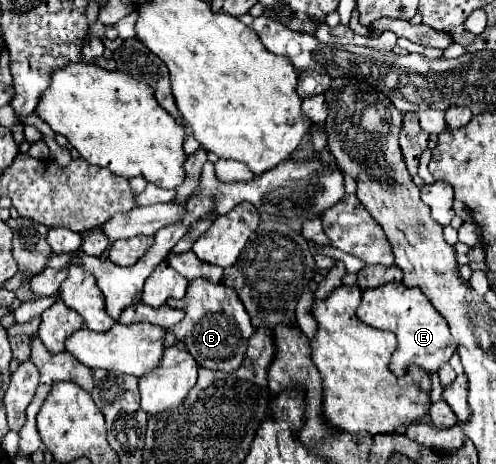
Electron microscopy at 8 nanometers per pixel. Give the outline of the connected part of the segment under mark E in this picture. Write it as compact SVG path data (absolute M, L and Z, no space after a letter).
M390 282L364 290L362 304L358 306L358 318L372 328L396 334L398 348L392 354L390 370L398 376L412 364L422 366L428 374L432 374L442 362L448 362L456 350L444 316L436 312L436 308L426 300L426 296L422 296L422 292L418 292L418 288L406 288L402 282Z

